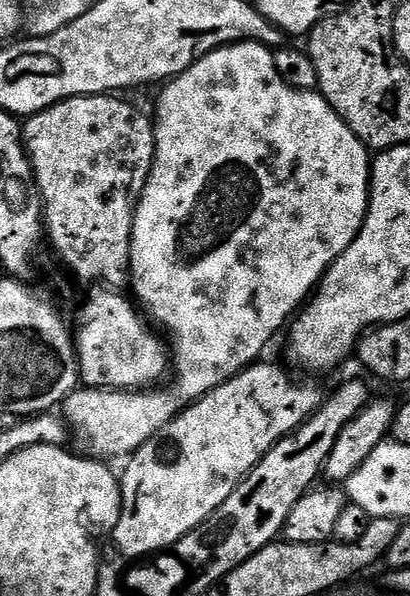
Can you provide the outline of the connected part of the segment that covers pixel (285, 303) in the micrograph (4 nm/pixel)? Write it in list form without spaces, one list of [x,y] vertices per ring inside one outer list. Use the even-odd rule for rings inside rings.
[[[240,41],[240,42],[239,42],[239,44],[238,44],[238,45],[226,45],[226,46],[225,46],[225,47],[221,47],[221,48],[220,48],[220,49],[218,49],[218,50],[217,50],[217,51],[213,51],[213,52],[212,52],[212,53],[206,53],[206,54],[205,54],[205,55],[204,55],[204,57],[202,57],[202,58],[201,58],[201,59],[200,59],[200,61],[198,61],[198,62],[197,62],[197,63],[193,63],[193,67],[189,67],[189,68],[188,68],[188,69],[187,69],[187,70],[186,70],[186,71],[185,71],[185,72],[184,72],[184,73],[181,73],[181,74],[179,74],[179,76],[178,76],[178,77],[172,77],[172,78],[171,78],[171,80],[170,80],[170,81],[168,81],[168,82],[166,82],[166,84],[164,84],[164,85],[163,85],[163,86],[162,86],[162,88],[160,88],[160,89],[163,89],[163,90],[161,90],[161,91],[160,91],[160,93],[159,93],[159,102],[157,102],[157,103],[156,103],[156,105],[155,105],[155,113],[154,113],[154,112],[153,112],[153,124],[154,124],[154,127],[155,127],[155,158],[154,158],[154,159],[153,159],[153,163],[152,163],[152,164],[151,164],[151,170],[150,170],[150,171],[149,171],[149,175],[148,175],[148,176],[147,176],[147,182],[146,182],[146,183],[145,183],[145,185],[144,185],[144,187],[143,187],[143,193],[142,193],[142,195],[140,195],[140,196],[139,196],[139,202],[138,202],[138,203],[137,203],[137,204],[136,204],[136,205],[135,205],[135,218],[134,218],[134,219],[133,219],[133,225],[132,225],[132,227],[131,227],[131,267],[130,267],[130,270],[129,270],[129,289],[132,289],[132,291],[133,291],[133,292],[135,292],[135,297],[136,297],[136,298],[135,298],[135,297],[134,297],[134,300],[135,300],[135,301],[136,301],[136,302],[138,302],[138,304],[139,304],[139,305],[140,305],[140,306],[141,306],[141,309],[142,309],[142,312],[143,312],[143,313],[144,313],[144,314],[146,314],[146,316],[147,316],[147,317],[148,317],[148,318],[150,318],[150,317],[149,317],[149,316],[151,316],[151,317],[152,317],[152,319],[153,319],[153,320],[155,320],[155,321],[156,321],[156,323],[157,323],[157,324],[159,324],[159,325],[160,325],[160,327],[161,327],[161,328],[163,328],[163,329],[164,329],[164,331],[165,331],[165,332],[167,332],[167,333],[171,333],[171,347],[170,347],[170,343],[169,343],[169,365],[170,365],[170,368],[171,368],[171,369],[172,369],[172,370],[173,370],[173,377],[174,377],[174,373],[175,373],[175,386],[173,386],[173,387],[172,387],[172,389],[163,389],[163,388],[164,388],[164,387],[151,387],[151,388],[148,388],[148,389],[147,389],[147,390],[146,390],[146,391],[128,391],[128,390],[125,390],[125,389],[108,389],[108,390],[106,390],[106,389],[89,389],[89,388],[86,388],[86,387],[80,387],[80,388],[78,388],[78,389],[76,389],[76,390],[75,390],[75,392],[74,392],[74,393],[71,393],[71,394],[70,394],[70,395],[69,395],[69,396],[68,396],[68,397],[67,397],[67,399],[66,399],[66,401],[64,401],[64,402],[63,402],[63,404],[62,404],[62,406],[61,406],[61,416],[62,416],[62,418],[63,418],[63,420],[64,420],[64,422],[65,422],[65,424],[66,424],[66,426],[67,426],[67,428],[68,428],[68,430],[69,430],[69,433],[70,433],[70,436],[71,436],[71,437],[72,437],[72,438],[73,438],[73,445],[74,445],[74,441],[75,441],[75,445],[76,445],[76,447],[75,447],[75,446],[74,446],[74,448],[75,448],[75,449],[76,449],[76,450],[78,450],[78,452],[79,452],[79,453],[80,453],[80,454],[82,454],[82,456],[85,456],[85,457],[90,457],[90,458],[92,458],[92,459],[111,459],[111,458],[107,458],[107,457],[123,457],[123,458],[122,458],[122,459],[127,459],[127,458],[130,458],[130,456],[131,456],[131,454],[133,454],[133,453],[135,453],[135,452],[136,452],[136,451],[138,451],[138,449],[139,449],[139,448],[141,448],[141,446],[142,446],[142,445],[144,445],[144,443],[145,443],[145,442],[147,442],[147,441],[148,441],[148,439],[150,439],[150,438],[151,438],[151,437],[152,437],[152,436],[153,436],[153,435],[157,435],[157,431],[161,431],[161,427],[165,427],[165,426],[166,426],[166,425],[167,425],[167,424],[169,424],[169,422],[171,422],[171,421],[172,421],[172,420],[173,420],[173,418],[175,418],[175,417],[176,417],[176,416],[177,416],[177,414],[178,414],[178,413],[181,413],[181,412],[183,412],[183,410],[184,410],[184,409],[186,409],[186,408],[187,408],[187,406],[188,406],[188,405],[190,405],[190,404],[191,404],[191,402],[193,402],[193,401],[197,401],[197,400],[199,400],[199,398],[201,398],[201,397],[203,397],[203,396],[204,396],[204,395],[205,395],[205,394],[206,394],[206,393],[208,393],[208,392],[209,392],[209,391],[213,391],[213,390],[214,390],[214,389],[216,389],[216,388],[217,388],[217,386],[218,386],[218,385],[220,385],[220,384],[221,384],[221,383],[225,383],[225,382],[226,382],[226,381],[228,381],[228,380],[229,380],[229,379],[233,379],[233,378],[234,378],[234,377],[235,377],[235,376],[237,376],[237,375],[238,375],[238,373],[239,373],[239,372],[240,372],[240,371],[242,371],[242,369],[248,369],[248,368],[249,368],[249,366],[251,366],[251,365],[254,365],[254,364],[256,364],[256,362],[258,362],[258,361],[259,361],[259,360],[260,360],[260,358],[262,358],[262,357],[259,357],[259,356],[261,356],[261,355],[262,355],[262,353],[263,353],[263,348],[265,348],[265,347],[266,347],[266,345],[267,345],[267,344],[269,344],[269,343],[270,343],[270,341],[271,341],[271,340],[273,340],[273,339],[274,339],[274,337],[275,337],[275,332],[277,332],[277,331],[278,331],[278,329],[279,329],[279,328],[281,328],[281,327],[282,327],[282,325],[283,325],[283,324],[284,324],[284,325],[283,325],[283,328],[284,328],[284,326],[286,326],[286,325],[287,325],[287,324],[288,324],[288,322],[290,322],[290,321],[291,321],[291,320],[292,320],[292,318],[294,318],[294,317],[295,317],[295,316],[296,316],[296,314],[298,314],[298,312],[299,312],[299,310],[300,310],[300,308],[301,308],[301,306],[302,306],[302,305],[303,305],[303,304],[304,304],[304,302],[306,302],[306,301],[307,301],[307,300],[308,300],[308,298],[310,298],[310,297],[311,297],[311,296],[312,296],[312,293],[313,293],[313,290],[314,290],[314,289],[315,289],[315,288],[316,288],[316,286],[318,286],[318,284],[319,284],[319,282],[320,282],[320,281],[322,281],[322,279],[323,279],[323,276],[325,276],[325,274],[326,274],[326,273],[327,273],[327,268],[329,268],[329,266],[331,266],[331,264],[333,264],[333,263],[334,263],[334,261],[335,261],[335,260],[337,260],[337,259],[338,259],[338,258],[339,258],[339,257],[340,257],[340,255],[342,255],[342,253],[343,253],[343,252],[344,252],[344,251],[345,251],[345,247],[349,247],[349,243],[353,243],[353,239],[354,239],[354,238],[355,238],[355,237],[356,237],[356,236],[357,236],[357,234],[359,234],[359,232],[360,232],[360,231],[361,231],[361,227],[362,227],[362,226],[363,226],[363,220],[364,220],[364,219],[365,219],[365,215],[366,215],[366,214],[367,214],[367,194],[368,194],[368,192],[369,192],[369,186],[370,186],[370,183],[371,183],[371,161],[370,161],[370,160],[369,160],[369,150],[368,150],[368,148],[367,148],[367,146],[366,146],[366,145],[363,145],[363,144],[361,144],[361,143],[360,143],[360,142],[359,142],[359,140],[358,140],[358,139],[357,139],[357,135],[353,135],[353,131],[352,131],[352,130],[351,130],[351,128],[349,128],[349,126],[348,126],[348,125],[346,125],[346,123],[344,123],[344,121],[343,121],[343,118],[342,118],[342,117],[339,117],[339,116],[338,116],[338,115],[337,115],[337,111],[333,111],[333,107],[332,107],[332,106],[331,106],[331,105],[330,105],[330,103],[329,103],[329,102],[328,102],[328,101],[327,101],[327,100],[326,100],[326,99],[324,99],[324,97],[323,97],[323,95],[322,95],[322,93],[320,93],[320,92],[318,92],[318,91],[312,91],[312,92],[309,92],[309,93],[306,93],[306,92],[305,92],[305,91],[297,91],[297,90],[296,90],[296,89],[294,89],[294,88],[293,88],[293,87],[289,87],[289,83],[285,83],[285,79],[281,79],[281,75],[277,75],[277,71],[276,71],[276,70],[275,70],[275,54],[274,54],[274,52],[272,52],[272,50],[270,50],[270,49],[268,49],[268,48],[267,48],[267,46],[265,46],[265,45],[258,45],[258,43],[256,43],[256,42],[255,42],[255,41]]]

